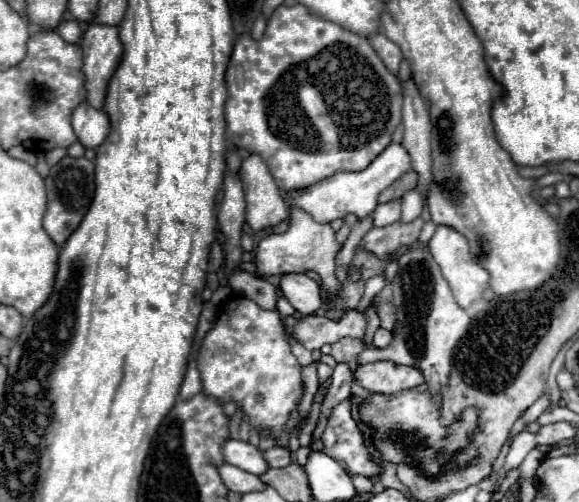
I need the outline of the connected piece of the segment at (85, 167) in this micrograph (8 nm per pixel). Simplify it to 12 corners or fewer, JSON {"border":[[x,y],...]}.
{"border":[[64,157],[46,177],[44,229],[64,247],[94,195],[94,163]]}

